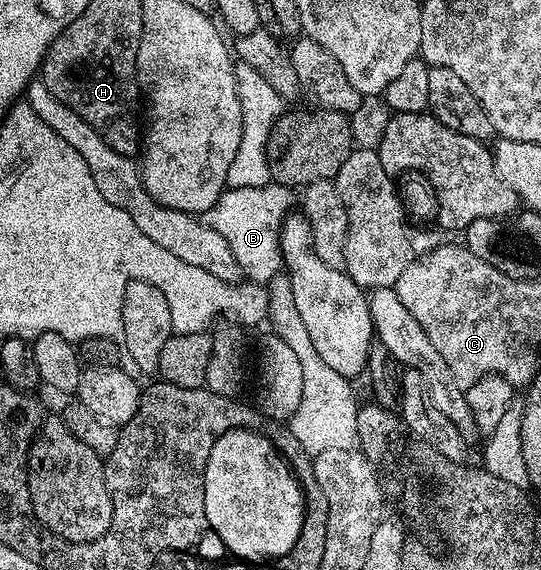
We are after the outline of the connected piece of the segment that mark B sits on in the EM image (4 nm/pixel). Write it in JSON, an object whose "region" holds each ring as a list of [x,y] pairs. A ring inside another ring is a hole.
{"region":[[[272,182],[265,187],[230,188],[226,189],[219,196],[217,203],[203,212],[199,219],[225,238],[240,273],[248,281],[267,284],[282,269],[279,230],[284,217],[296,202],[296,191],[290,185]]]}

